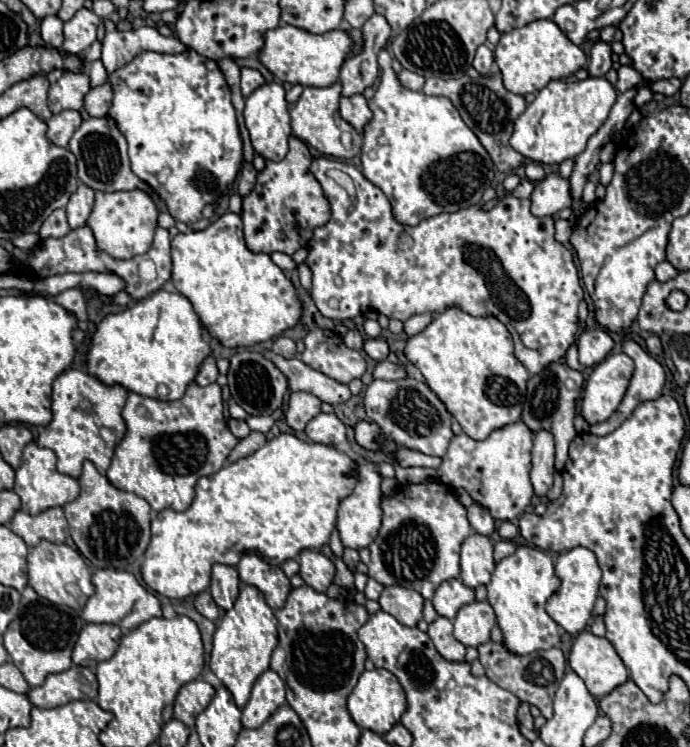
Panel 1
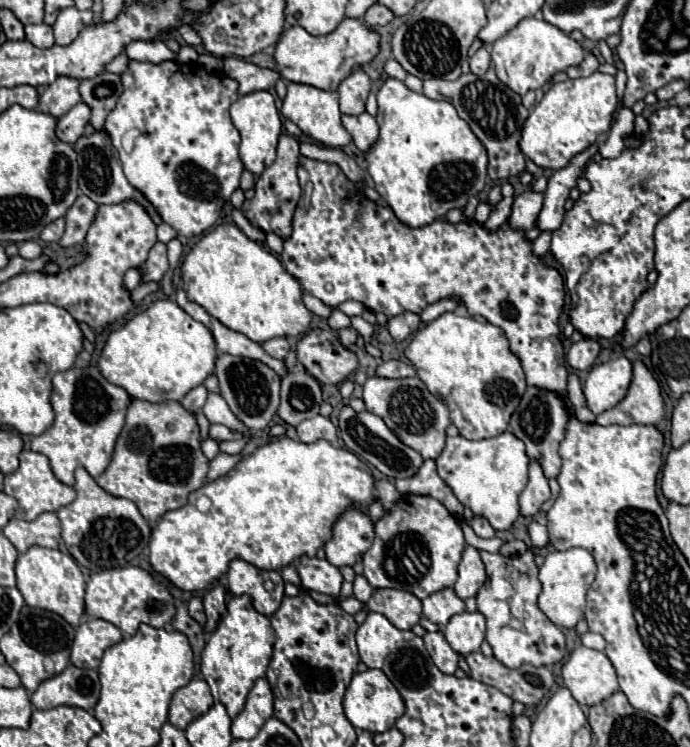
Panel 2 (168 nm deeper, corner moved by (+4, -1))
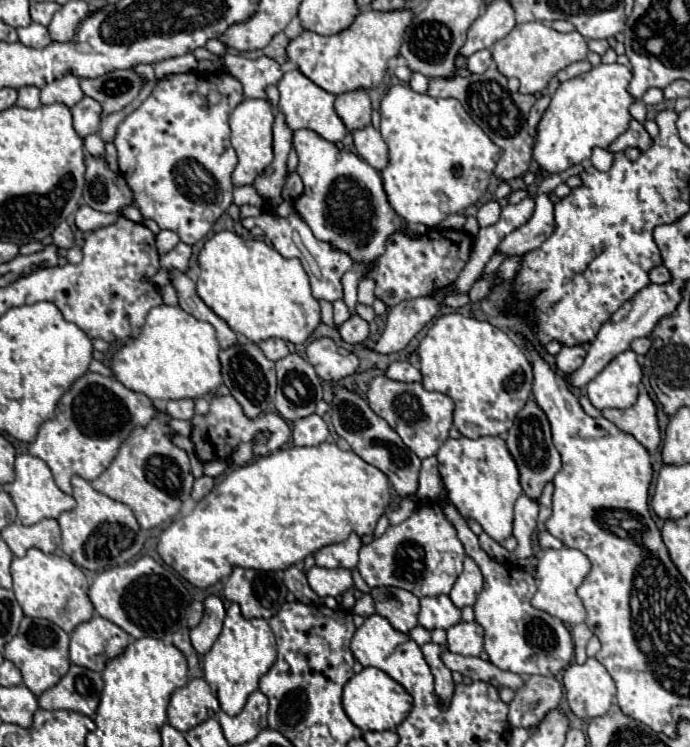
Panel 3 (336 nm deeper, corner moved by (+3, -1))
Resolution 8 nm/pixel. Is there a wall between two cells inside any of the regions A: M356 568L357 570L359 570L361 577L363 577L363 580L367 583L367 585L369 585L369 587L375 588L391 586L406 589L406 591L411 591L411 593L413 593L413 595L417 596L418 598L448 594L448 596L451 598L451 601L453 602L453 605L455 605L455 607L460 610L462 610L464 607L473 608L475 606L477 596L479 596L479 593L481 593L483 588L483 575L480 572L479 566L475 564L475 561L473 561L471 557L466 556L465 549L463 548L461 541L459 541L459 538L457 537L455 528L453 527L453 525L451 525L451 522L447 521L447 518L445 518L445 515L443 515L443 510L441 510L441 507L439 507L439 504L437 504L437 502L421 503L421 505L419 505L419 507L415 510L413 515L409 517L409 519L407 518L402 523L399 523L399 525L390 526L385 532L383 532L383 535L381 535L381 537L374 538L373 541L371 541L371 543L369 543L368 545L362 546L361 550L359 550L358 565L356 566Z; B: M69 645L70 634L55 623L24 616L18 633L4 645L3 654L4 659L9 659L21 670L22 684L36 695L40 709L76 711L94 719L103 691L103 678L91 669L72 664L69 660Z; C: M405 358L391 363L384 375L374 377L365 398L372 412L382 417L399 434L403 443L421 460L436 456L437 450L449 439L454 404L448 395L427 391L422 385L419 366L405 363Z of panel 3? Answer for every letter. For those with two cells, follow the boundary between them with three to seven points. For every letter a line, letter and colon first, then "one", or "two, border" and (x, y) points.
A: two, border (466, 556), (457, 575), (448, 593)
B: two, border (72, 664), (52, 686), (37, 697)
C: two, border (384, 374), (395, 380), (421, 382)

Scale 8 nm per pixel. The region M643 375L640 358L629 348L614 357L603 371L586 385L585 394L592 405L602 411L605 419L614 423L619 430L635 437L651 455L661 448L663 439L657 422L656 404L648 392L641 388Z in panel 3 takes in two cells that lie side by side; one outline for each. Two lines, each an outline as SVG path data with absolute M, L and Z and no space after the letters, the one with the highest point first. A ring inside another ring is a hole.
M630 348L614 357L586 385L585 394L597 409L627 409L635 405L642 389L640 358Z
M641 389L631 408L604 409L602 416L614 423L619 430L635 437L651 455L661 448L663 439L657 422L656 404L647 393Z

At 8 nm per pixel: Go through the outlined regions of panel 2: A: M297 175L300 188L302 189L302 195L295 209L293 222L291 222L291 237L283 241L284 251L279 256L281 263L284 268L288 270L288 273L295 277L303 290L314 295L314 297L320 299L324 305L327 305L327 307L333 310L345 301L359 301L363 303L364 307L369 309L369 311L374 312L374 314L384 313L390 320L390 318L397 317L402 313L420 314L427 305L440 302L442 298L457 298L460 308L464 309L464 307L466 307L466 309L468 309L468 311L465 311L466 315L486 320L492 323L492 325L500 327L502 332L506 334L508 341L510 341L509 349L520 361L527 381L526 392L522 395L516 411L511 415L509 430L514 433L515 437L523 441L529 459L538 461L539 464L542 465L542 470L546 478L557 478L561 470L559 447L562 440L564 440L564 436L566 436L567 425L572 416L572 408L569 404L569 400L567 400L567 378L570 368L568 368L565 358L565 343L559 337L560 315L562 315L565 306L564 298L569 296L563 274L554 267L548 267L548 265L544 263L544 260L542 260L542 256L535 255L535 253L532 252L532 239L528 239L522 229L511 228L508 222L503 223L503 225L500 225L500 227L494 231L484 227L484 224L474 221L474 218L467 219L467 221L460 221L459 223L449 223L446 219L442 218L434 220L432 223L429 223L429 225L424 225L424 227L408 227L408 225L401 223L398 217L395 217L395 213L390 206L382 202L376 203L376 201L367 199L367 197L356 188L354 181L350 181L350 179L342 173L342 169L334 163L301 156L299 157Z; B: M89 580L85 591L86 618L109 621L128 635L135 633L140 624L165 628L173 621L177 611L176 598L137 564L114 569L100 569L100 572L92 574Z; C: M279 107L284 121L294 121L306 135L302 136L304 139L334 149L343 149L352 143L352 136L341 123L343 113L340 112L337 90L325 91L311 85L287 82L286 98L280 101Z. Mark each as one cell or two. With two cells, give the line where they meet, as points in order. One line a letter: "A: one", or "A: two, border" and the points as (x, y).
A: two, border (527, 386), (533, 385), (547, 388), (566, 396)
B: one
C: one

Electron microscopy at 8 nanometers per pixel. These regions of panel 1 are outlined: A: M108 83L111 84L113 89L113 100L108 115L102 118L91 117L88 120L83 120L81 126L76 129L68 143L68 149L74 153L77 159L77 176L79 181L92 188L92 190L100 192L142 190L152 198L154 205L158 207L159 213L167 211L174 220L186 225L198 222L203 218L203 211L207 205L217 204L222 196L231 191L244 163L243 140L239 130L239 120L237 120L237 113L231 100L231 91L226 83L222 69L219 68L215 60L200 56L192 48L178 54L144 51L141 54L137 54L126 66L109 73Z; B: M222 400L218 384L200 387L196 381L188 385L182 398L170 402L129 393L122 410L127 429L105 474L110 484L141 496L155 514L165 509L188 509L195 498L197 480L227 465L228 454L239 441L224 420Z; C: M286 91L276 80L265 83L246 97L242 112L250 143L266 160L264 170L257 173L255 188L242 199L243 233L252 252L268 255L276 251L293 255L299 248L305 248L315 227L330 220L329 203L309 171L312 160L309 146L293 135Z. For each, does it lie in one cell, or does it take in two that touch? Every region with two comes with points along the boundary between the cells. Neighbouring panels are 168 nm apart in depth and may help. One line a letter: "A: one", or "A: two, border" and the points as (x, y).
A: two, border (107, 116), (114, 122), (125, 139), (130, 168), (165, 203), (167, 211)
B: one
C: two, border (292, 135), (288, 139), (285, 156), (278, 161), (266, 161)

